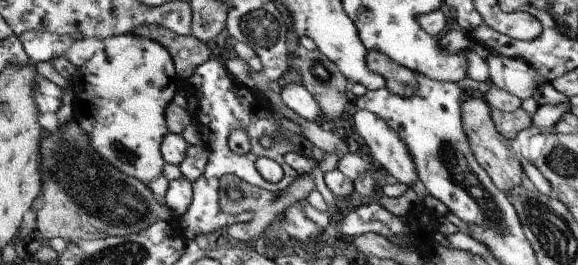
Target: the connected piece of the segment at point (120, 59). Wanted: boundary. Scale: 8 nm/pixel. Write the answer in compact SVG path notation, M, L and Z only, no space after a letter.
M26 30L19 34L17 39L31 65L37 62L50 62L61 56L74 63L74 74L68 79L74 94L71 103L72 120L87 136L89 145L100 158L114 165L114 168L122 174L135 178L145 185L161 175L164 159L161 157L159 146L167 133L164 109L179 91L179 81L174 75L175 62L161 44L132 33L98 40L84 37L74 39L71 34Z

